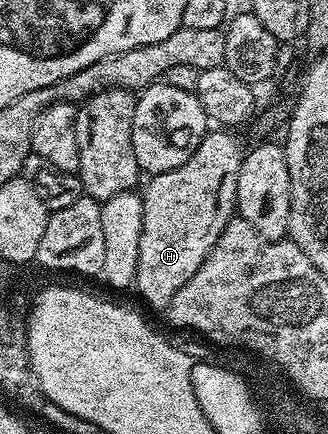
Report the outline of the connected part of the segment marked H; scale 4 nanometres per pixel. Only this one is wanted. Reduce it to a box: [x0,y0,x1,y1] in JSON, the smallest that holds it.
[135,129,243,312]

